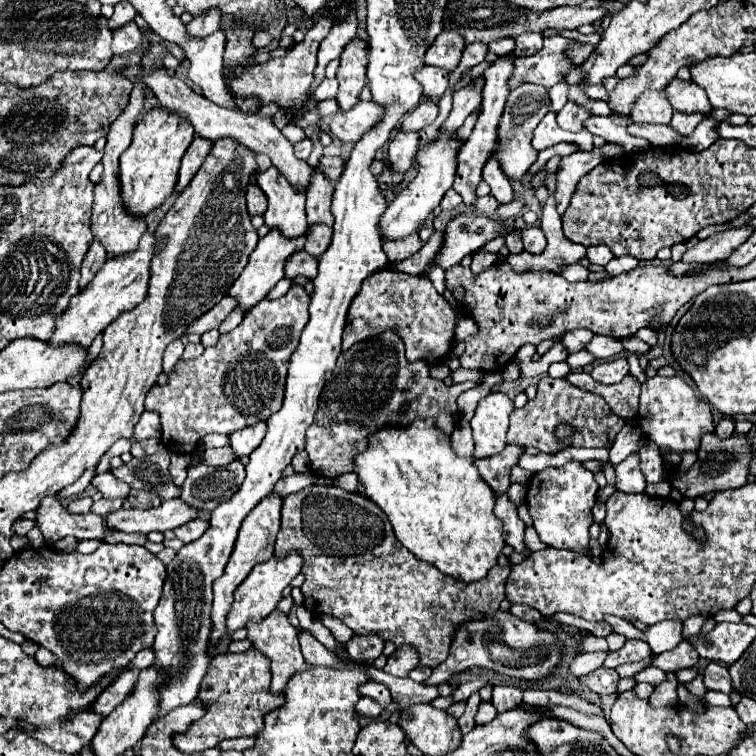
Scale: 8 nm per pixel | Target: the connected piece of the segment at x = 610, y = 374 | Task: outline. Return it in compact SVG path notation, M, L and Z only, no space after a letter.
M616 358L616 360L608 360L602 362L598 366L594 366L594 370L590 372L590 376L600 382L600 384L616 384L622 382L622 378L628 374L628 362L626 358Z

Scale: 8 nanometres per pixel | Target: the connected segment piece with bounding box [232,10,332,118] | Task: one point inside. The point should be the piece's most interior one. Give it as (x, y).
(285, 81)

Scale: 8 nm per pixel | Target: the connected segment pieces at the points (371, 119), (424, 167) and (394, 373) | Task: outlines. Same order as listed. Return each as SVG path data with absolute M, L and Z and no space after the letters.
M374 100L370 102L358 102L352 110L348 112L336 112L332 116L332 134L340 138L344 144L354 144L372 128L372 124L380 122L380 116L384 116L384 108L376 104Z
M438 134L436 142L432 146L426 146L418 156L418 176L414 178L414 182L410 182L406 186L404 192L400 192L392 204L386 208L384 216L380 218L380 236L386 240L402 240L408 234L416 234L426 218L434 212L436 206L440 206L442 196L446 194L448 188L452 188L454 182L454 174L456 174L456 152L458 152L458 142L456 142L456 134Z
M392 332L354 344L336 362L336 368L320 394L314 422L306 430L306 452L310 456L312 472L330 480L350 472L356 454L368 448L368 438L372 434L386 426L404 428L416 418L428 418L428 412L438 412L434 416L436 428L450 436L460 420L456 398L476 384L478 382L460 382L446 386L442 380L432 378L428 364L406 360L404 344Z

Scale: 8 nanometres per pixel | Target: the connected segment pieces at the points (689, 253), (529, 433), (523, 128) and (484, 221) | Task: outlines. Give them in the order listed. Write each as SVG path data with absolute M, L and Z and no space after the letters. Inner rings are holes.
M732 228L718 234L712 234L706 240L700 240L696 246L688 248L682 256L684 264L712 264L726 260L742 242L748 240L752 228Z
M544 376L538 382L538 394L534 400L526 402L526 406L514 409L509 418L508 444L520 444L522 448L534 446L540 452L556 454L566 446L584 446L584 448L610 448L614 444L616 434L624 426L624 420L618 418L606 400L594 392L586 392L582 388L572 386L564 378ZM560 422L568 422L576 428L574 434L566 442L558 442L554 436L554 428Z
M520 84L518 88L514 88L508 96L504 114L500 118L500 126L498 126L498 140L500 140L500 150L498 150L498 160L500 166L504 170L504 174L510 180L520 180L524 178L526 170L532 166L532 162L536 160L538 152L532 148L530 138L532 138L532 130L540 124L540 120L544 118L544 114L550 110L550 98L548 98L548 90L540 88L538 84Z
M458 214L448 222L444 248L434 262L448 270L454 264L460 264L460 260L470 252L480 250L488 240L502 236L506 230L508 226L500 226L500 222L482 214Z

